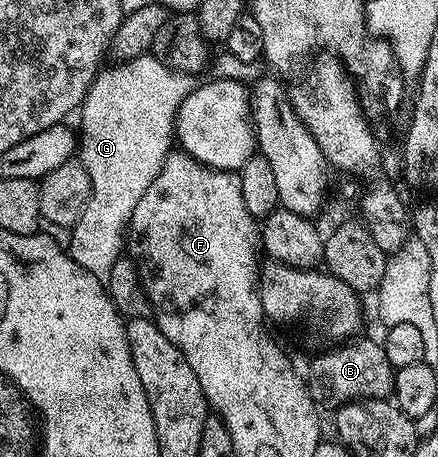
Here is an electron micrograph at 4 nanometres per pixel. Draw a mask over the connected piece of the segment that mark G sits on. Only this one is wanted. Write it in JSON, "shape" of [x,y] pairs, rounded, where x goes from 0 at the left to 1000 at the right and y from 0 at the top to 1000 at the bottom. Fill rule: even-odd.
{"shape":[[[288,129],[251,155],[233,153],[203,184],[203,199],[180,236],[180,346],[208,387],[212,429],[199,440],[176,490],[155,508],[153,547],[162,565],[219,611],[247,613],[267,567],[281,558],[281,521],[317,431],[354,396],[372,352],[397,319],[404,249],[418,221],[441,201],[443,166],[420,155],[313,155],[313,136]]]}

